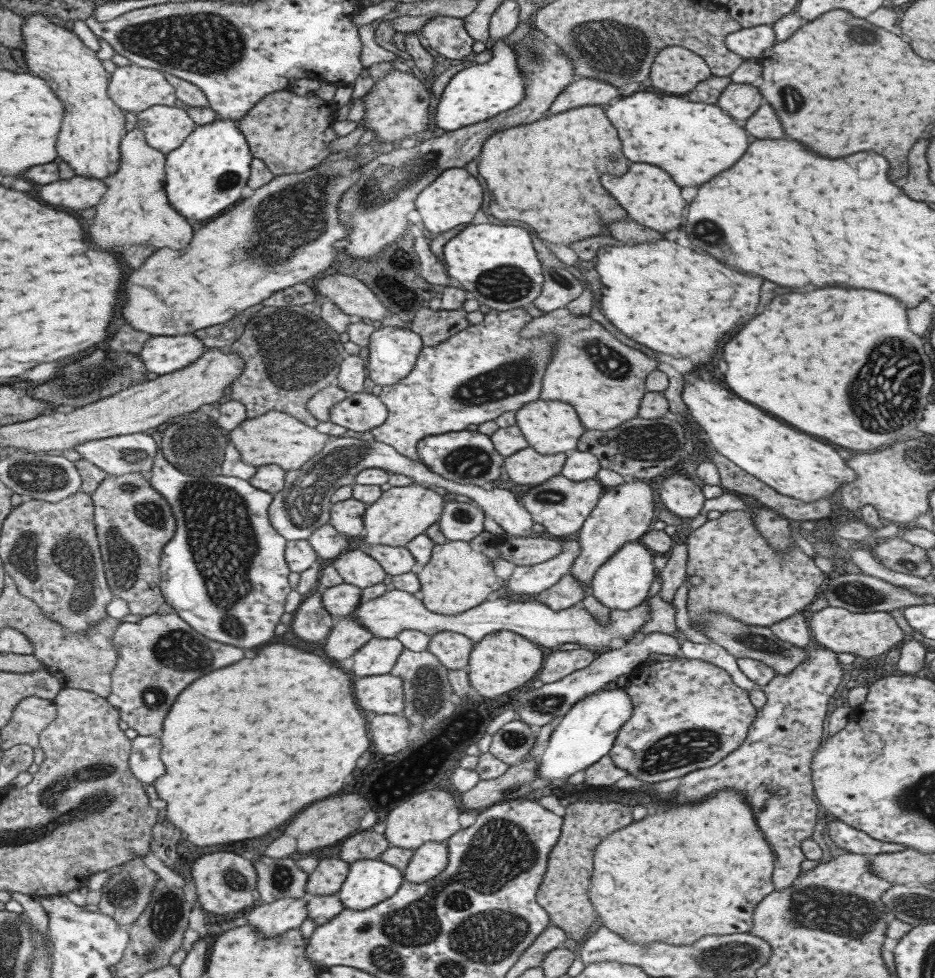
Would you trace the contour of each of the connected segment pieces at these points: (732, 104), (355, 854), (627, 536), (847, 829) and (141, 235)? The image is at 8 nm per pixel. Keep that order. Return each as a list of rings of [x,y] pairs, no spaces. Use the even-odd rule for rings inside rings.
[[[730,82],[719,94],[716,105],[737,122],[743,122],[762,103],[763,98],[756,84]]]
[[[371,828],[350,835],[340,843],[338,858],[348,865],[355,860],[377,859],[390,846],[383,834]]]
[[[637,478],[625,479],[622,484],[603,490],[596,505],[583,522],[583,526],[574,536],[579,542],[579,555],[573,559],[568,572],[579,584],[587,588],[586,595],[590,594],[590,582],[595,570],[621,546],[639,540],[640,536],[651,528],[655,520],[655,499],[654,484]]]
[[[835,819],[834,821],[827,822],[824,827],[826,829],[825,835],[827,835],[837,847],[849,853],[877,855],[899,852],[906,849],[903,844],[893,844],[875,840],[867,836],[864,832],[861,832],[861,830],[843,824],[841,820]]]
[[[137,128],[126,131],[119,142],[118,152],[117,171],[103,180],[107,190],[99,200],[99,204],[95,206],[95,218],[93,218],[91,226],[87,228],[87,234],[93,240],[93,244],[103,250],[117,250],[117,248],[121,248],[121,244],[129,246],[129,244],[141,244],[141,242],[147,242],[155,248],[169,247],[179,250],[185,247],[191,240],[196,225],[185,219],[185,216],[178,214],[167,201],[164,189],[165,155],[148,146],[143,131]]]

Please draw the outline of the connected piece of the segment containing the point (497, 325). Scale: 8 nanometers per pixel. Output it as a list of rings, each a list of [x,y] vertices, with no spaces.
[[[522,308],[505,311],[490,309],[483,315],[481,323],[469,325],[435,346],[422,346],[407,376],[395,384],[382,386],[377,398],[385,405],[388,414],[381,425],[368,431],[370,436],[391,445],[397,453],[417,461],[419,458],[415,445],[421,438],[449,431],[462,431],[469,424],[494,421],[503,412],[516,411],[526,402],[537,400],[545,366],[559,337],[555,333],[521,337],[519,332],[525,324],[529,324],[531,316]]]

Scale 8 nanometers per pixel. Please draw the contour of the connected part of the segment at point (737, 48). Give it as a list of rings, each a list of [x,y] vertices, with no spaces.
[[[758,24],[751,28],[741,27],[724,38],[725,47],[744,59],[757,59],[765,49],[775,44],[772,25]]]

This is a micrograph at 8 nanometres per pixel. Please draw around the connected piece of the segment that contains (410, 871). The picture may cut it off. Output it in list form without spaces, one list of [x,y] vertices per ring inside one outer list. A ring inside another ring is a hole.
[[[424,842],[411,855],[402,870],[403,883],[421,883],[436,877],[447,866],[447,844],[444,842]]]

